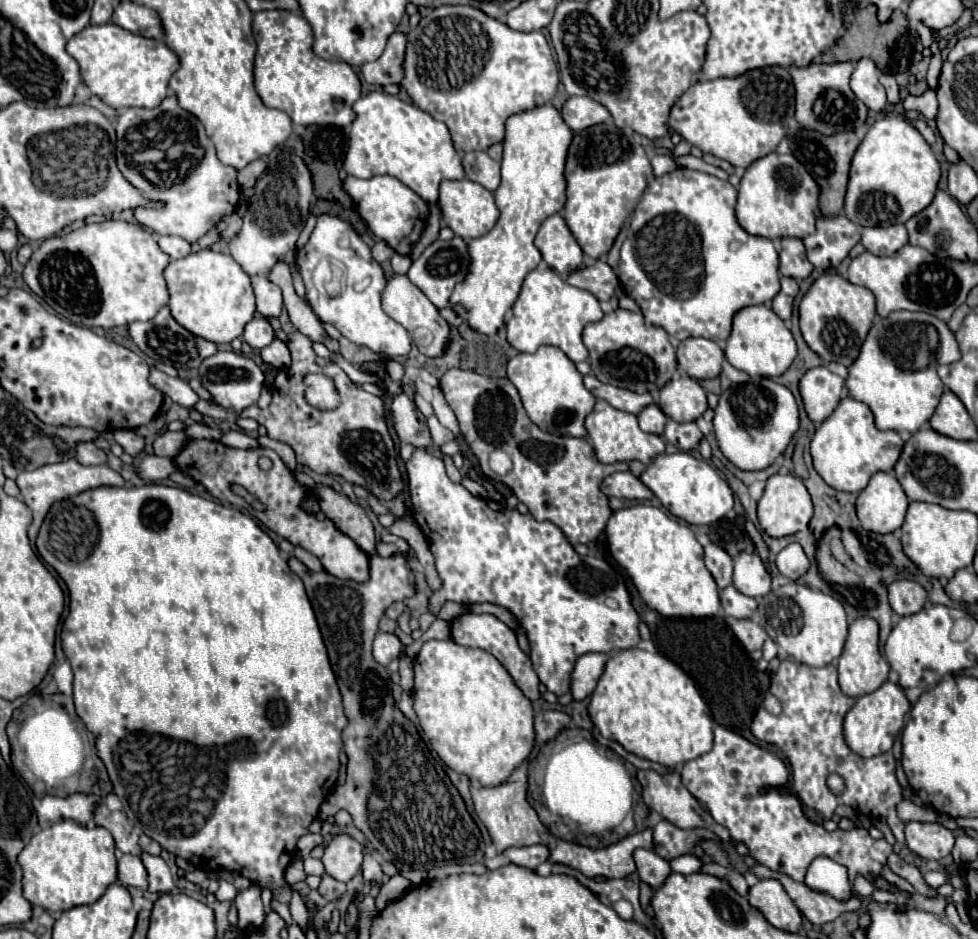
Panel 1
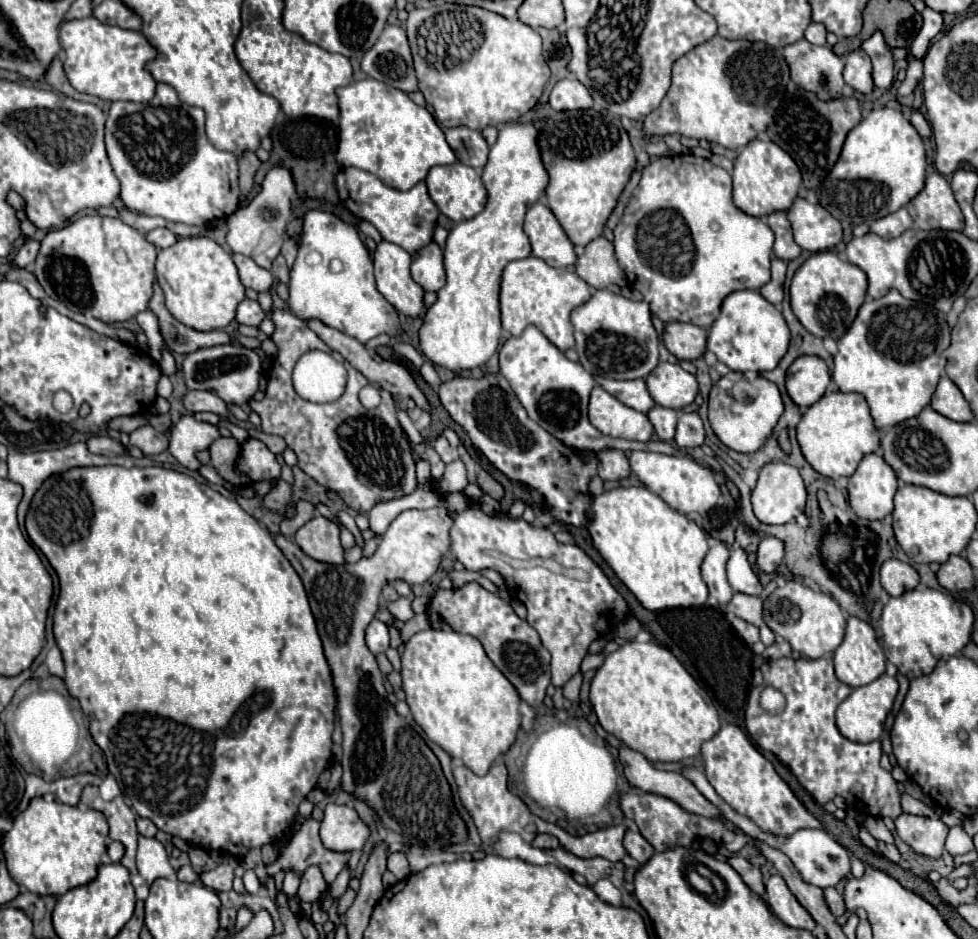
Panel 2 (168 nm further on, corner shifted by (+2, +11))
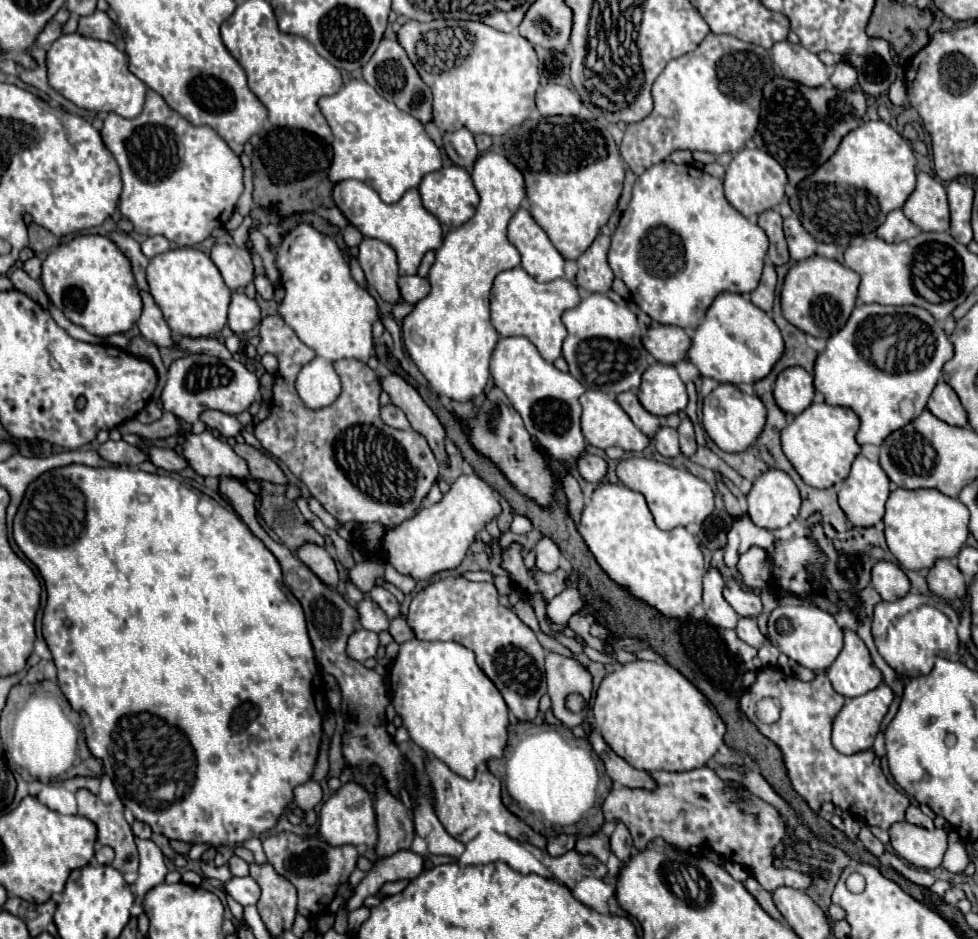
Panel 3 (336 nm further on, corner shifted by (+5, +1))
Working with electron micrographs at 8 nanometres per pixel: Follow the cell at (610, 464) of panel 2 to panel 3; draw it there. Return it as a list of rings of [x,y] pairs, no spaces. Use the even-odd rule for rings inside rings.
[[[592,453],[582,455],[576,461],[576,465],[578,465],[578,473],[590,483],[600,483],[606,477],[606,471],[608,471],[606,461],[602,457],[598,457],[598,455],[592,455]]]

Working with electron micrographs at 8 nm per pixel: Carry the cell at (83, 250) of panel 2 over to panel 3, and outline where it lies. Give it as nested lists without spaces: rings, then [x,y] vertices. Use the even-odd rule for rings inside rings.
[[[76,235],[70,243],[60,243],[42,261],[40,281],[54,307],[94,335],[126,333],[140,319],[142,297],[132,263],[106,235]]]

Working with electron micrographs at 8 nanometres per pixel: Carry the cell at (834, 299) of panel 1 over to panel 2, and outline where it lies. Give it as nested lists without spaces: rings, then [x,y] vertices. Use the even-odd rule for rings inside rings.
[[[821,251],[811,255],[793,275],[789,295],[791,309],[801,325],[817,337],[839,339],[855,319],[859,305],[867,293],[867,275],[857,265],[841,261],[833,251]]]

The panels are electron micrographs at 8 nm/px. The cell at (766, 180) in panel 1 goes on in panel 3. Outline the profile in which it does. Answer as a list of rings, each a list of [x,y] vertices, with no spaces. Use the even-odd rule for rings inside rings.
[[[742,149],[734,155],[732,163],[726,169],[724,191],[728,203],[736,211],[740,211],[748,219],[756,219],[756,215],[780,205],[780,201],[784,199],[786,183],[788,183],[788,175],[780,167],[780,163],[776,163],[776,159],[772,159],[768,153],[760,149]]]

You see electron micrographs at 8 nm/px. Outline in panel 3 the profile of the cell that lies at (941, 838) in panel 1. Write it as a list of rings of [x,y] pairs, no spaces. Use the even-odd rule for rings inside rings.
[[[900,821],[890,827],[890,845],[910,865],[930,871],[942,863],[948,837],[944,829],[928,831],[908,821]]]

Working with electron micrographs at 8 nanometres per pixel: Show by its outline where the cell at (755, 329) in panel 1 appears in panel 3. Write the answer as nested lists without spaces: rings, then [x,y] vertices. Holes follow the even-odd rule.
[[[722,293],[710,305],[704,323],[696,327],[696,333],[692,337],[692,347],[688,349],[688,361],[692,361],[698,367],[702,377],[714,377],[720,383],[740,385],[740,383],[756,383],[764,379],[772,371],[772,367],[776,365],[782,353],[784,353],[784,341],[776,323],[756,305],[752,305],[748,297],[736,293]]]

